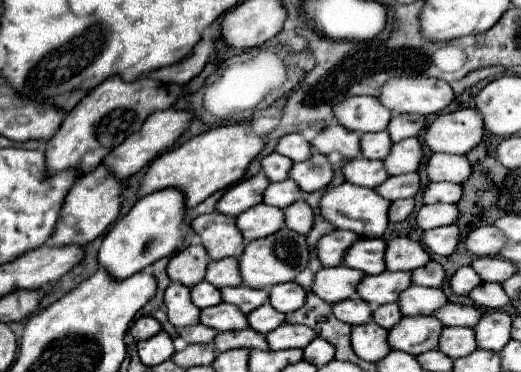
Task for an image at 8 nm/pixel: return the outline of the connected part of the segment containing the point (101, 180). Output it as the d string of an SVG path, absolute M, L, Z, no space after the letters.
M103 164L97 170L89 172L87 176L81 176L67 192L67 198L61 208L61 216L53 230L53 246L69 246L69 244L85 246L93 242L97 236L101 236L119 216L121 188L123 182L117 180Z

